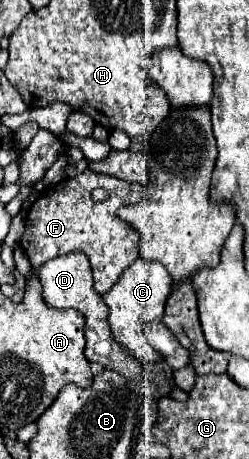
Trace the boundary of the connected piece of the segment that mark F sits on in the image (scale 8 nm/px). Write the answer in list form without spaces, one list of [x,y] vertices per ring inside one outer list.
[[[85,170],[73,178],[67,178],[55,188],[45,190],[27,212],[25,232],[21,236],[21,248],[37,270],[51,258],[83,252],[87,254],[93,270],[93,286],[103,296],[121,278],[121,274],[139,256],[139,234],[117,218],[117,210],[127,204],[137,204],[145,198],[145,190],[139,184],[127,184],[107,174]]]

